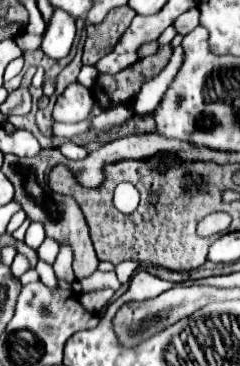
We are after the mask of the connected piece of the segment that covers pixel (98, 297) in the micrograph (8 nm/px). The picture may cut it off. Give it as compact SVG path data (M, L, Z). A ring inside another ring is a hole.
M103 288L103 290L95 290L95 292L87 292L87 294L79 294L77 300L81 302L81 306L93 314L99 314L107 304L109 300L113 298L113 290L111 288Z

